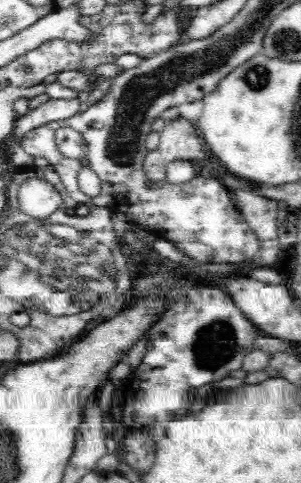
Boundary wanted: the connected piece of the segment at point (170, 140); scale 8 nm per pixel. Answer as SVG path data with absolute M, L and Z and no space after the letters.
M186 111L178 119L167 121L158 133L158 147L144 158L143 169L151 181L166 179L167 165L173 160L211 160L203 151L203 138L194 123L194 117Z

